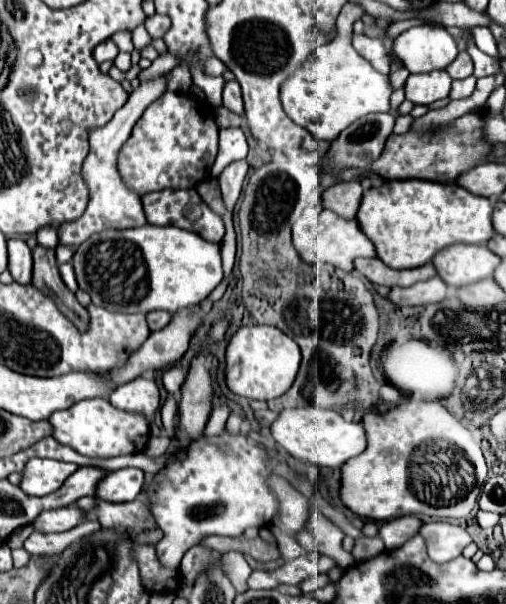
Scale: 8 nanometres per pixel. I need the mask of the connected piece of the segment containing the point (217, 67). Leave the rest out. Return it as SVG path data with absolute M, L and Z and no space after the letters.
M210 56L206 62L204 62L204 70L210 74L210 76L218 76L226 70L226 66L216 58L216 56Z

